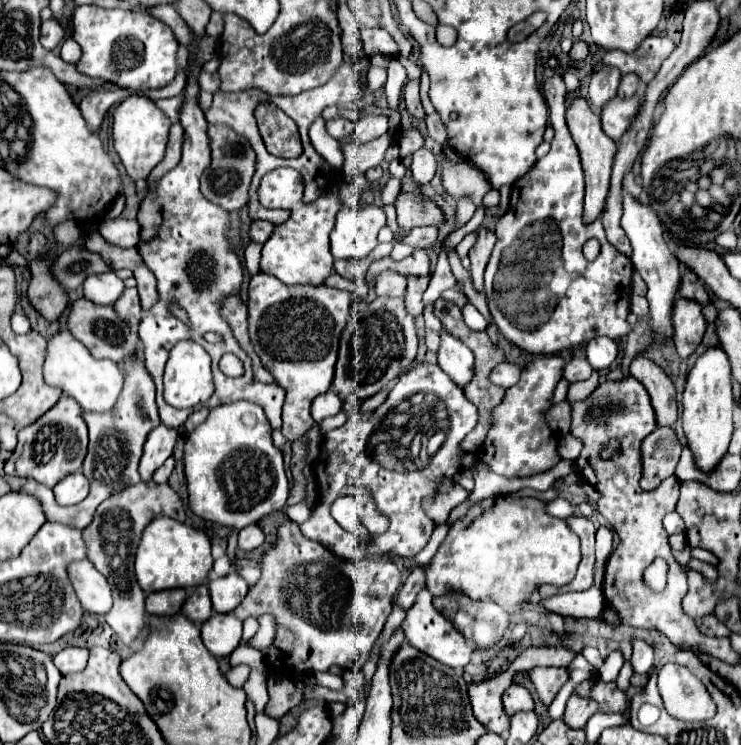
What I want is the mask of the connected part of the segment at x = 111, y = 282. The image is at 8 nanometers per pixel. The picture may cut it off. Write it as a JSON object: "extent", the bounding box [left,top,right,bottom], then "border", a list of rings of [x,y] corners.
{"extent":[84,272,124,304],"border":[[[116,272],[94,274],[84,280],[84,296],[96,304],[114,304],[124,292],[124,280]]]}

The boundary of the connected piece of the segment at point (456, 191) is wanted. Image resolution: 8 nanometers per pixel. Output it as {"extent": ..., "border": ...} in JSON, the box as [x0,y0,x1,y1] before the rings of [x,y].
{"extent":[442,160,492,206],"border":[[[442,160],[442,184],[446,192],[450,192],[454,198],[470,196],[476,206],[482,204],[482,198],[488,190],[492,190],[488,178],[470,162],[462,162],[458,166],[448,164],[448,160]]]}

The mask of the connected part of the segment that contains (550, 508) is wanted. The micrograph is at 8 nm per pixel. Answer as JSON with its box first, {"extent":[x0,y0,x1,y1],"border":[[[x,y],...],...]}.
{"extent":[546,498,574,518],"border":[[[556,498],[556,500],[552,500],[552,502],[546,504],[546,514],[558,516],[558,518],[566,518],[566,516],[572,516],[574,514],[574,508],[564,498]]]}

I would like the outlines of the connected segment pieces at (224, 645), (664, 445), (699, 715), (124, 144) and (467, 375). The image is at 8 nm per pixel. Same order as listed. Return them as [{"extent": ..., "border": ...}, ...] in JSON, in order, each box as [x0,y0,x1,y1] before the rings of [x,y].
[{"extent":[200,612,242,658],"border":[[[234,612],[214,614],[200,626],[200,630],[204,646],[218,658],[230,656],[242,640],[242,620],[236,618]]]},{"extent":[642,428,682,490],"border":[[[658,428],[642,442],[642,490],[656,490],[662,480],[674,476],[682,446],[672,428]]]},{"extent":[657,663,716,722],"border":[[[668,663],[658,672],[657,687],[670,716],[686,722],[710,720],[716,712],[712,698],[687,668]]]},{"extent":[112,96,170,180],"border":[[[128,96],[124,102],[118,104],[118,108],[114,110],[112,138],[114,148],[132,180],[148,178],[150,172],[164,160],[170,126],[170,118],[166,118],[166,114],[162,114],[162,110],[158,110],[158,106],[144,96]]]},{"extent":[438,330,474,388],"border":[[[442,330],[440,336],[442,346],[438,350],[438,364],[456,386],[466,388],[474,376],[474,354],[466,344],[450,336],[446,330]]]}]

